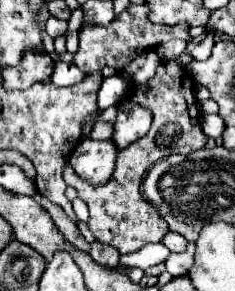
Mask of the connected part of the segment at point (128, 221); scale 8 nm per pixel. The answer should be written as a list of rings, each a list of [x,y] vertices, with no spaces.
[[[173,60],[163,62],[159,66],[159,72],[155,74],[155,80],[151,80],[151,84],[143,84],[143,88],[133,88],[131,92],[133,102],[145,104],[147,108],[151,108],[153,112],[151,130],[147,132],[145,138],[135,140],[131,148],[119,152],[115,172],[107,180],[107,184],[91,186],[87,180],[81,180],[69,164],[63,170],[65,182],[77,190],[79,198],[83,198],[89,208],[87,226],[93,232],[93,236],[103,244],[115,246],[121,254],[137,252],[149,242],[161,242],[163,236],[169,232],[169,226],[159,216],[157,208],[141,198],[141,182],[145,172],[151,168],[151,164],[155,164],[163,156],[189,154],[205,148],[207,136],[201,130],[199,108],[197,108],[193,88],[195,88],[193,82],[189,80],[187,72],[179,64],[175,64]]]

